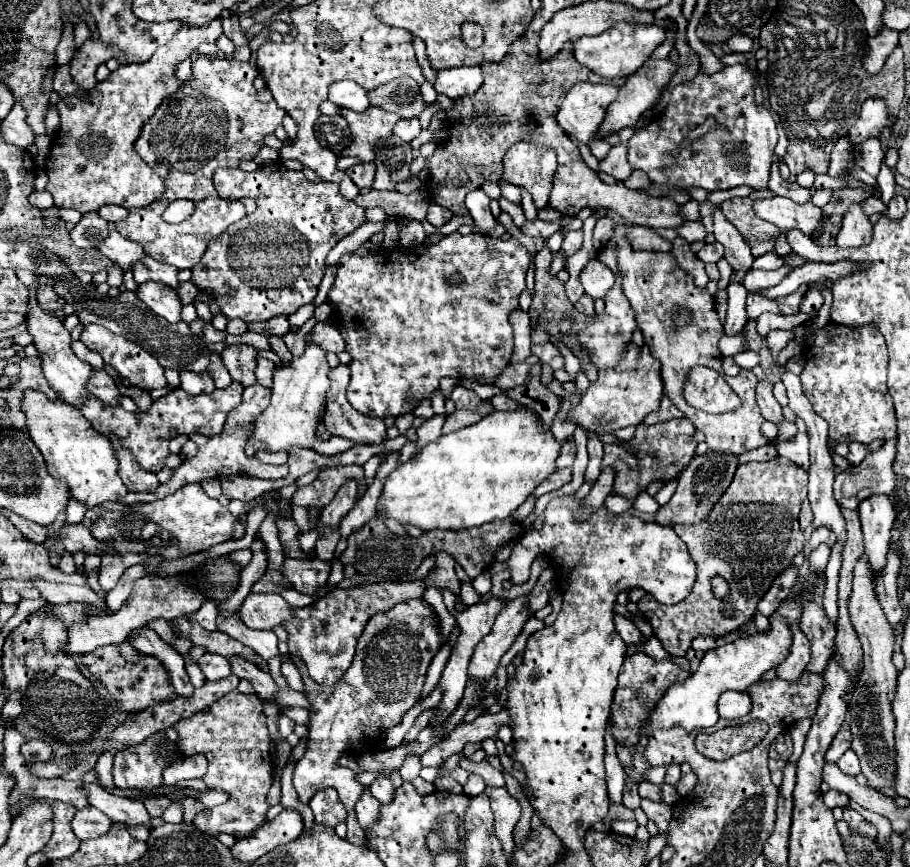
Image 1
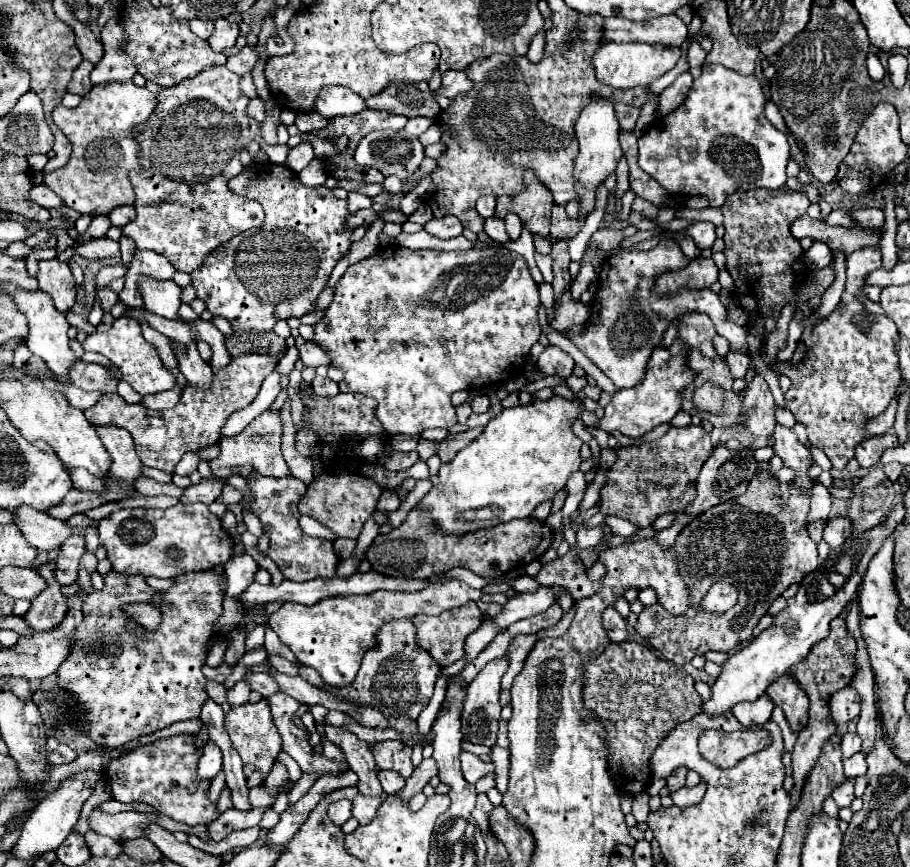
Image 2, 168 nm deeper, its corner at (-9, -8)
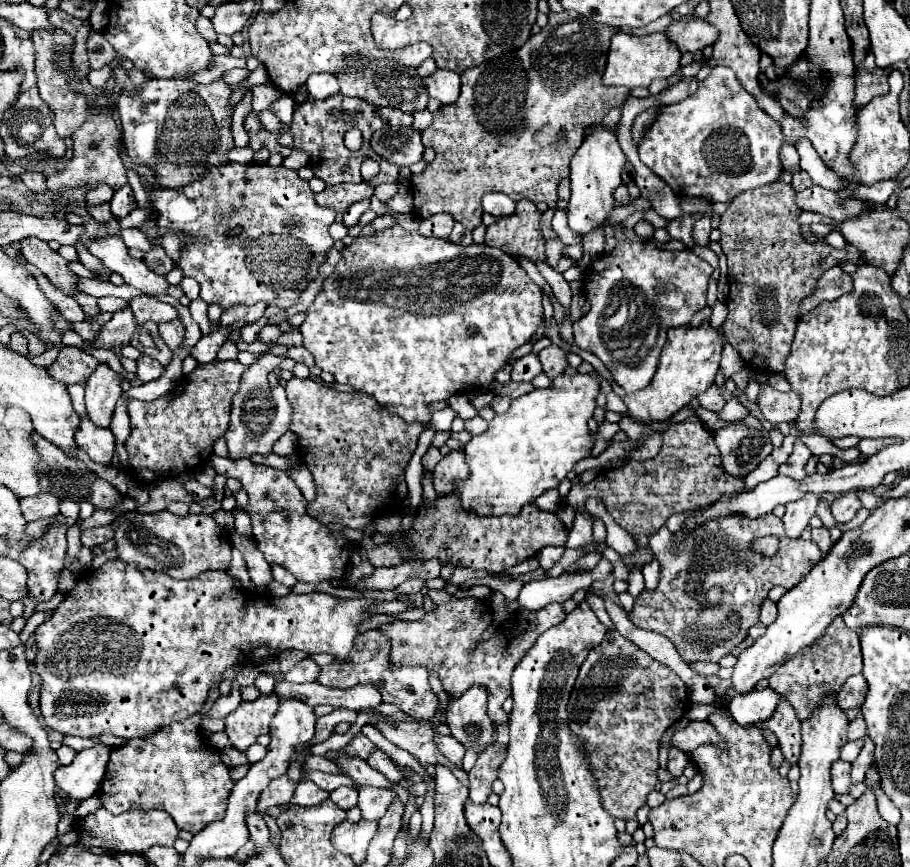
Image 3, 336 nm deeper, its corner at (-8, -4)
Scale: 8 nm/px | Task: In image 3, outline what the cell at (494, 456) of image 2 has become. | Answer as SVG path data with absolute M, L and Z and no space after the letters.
M561 374L561 376L557 376L557 378L553 380L553 384L551 384L549 388L545 388L545 390L537 388L537 390L533 390L533 392L529 392L529 394L525 394L525 396L513 400L513 402L511 402L511 408L509 408L505 414L497 414L497 416L489 422L489 428L487 428L483 434L473 436L473 438L465 444L465 450L467 450L467 464L469 464L469 472L471 472L471 474L469 474L469 478L465 478L465 480L455 480L455 482L453 482L453 494L459 498L461 508L463 508L465 512L471 512L471 514L477 514L477 516L505 516L505 514L517 516L519 510L521 510L525 504L533 502L533 500L535 500L537 496L541 496L543 492L547 492L547 490L551 490L551 488L557 488L559 482L573 470L573 466L575 466L581 458L587 458L589 452L591 452L591 448L593 448L593 444L591 444L591 432L589 432L589 428L587 428L587 422L589 422L589 418L593 416L597 394L599 394L599 378L597 378L597 376L589 376L589 374L567 376L567 374Z

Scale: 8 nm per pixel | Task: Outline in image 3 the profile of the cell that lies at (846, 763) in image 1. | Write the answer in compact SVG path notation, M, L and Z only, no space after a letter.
M857 740L857 742L847 742L847 744L841 748L841 758L843 758L845 762L853 762L853 760L857 758L857 754L859 754L861 746L863 746L863 740Z

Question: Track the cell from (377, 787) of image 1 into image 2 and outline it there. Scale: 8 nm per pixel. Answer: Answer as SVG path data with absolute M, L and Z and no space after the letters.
M378 770L378 780L386 794L396 794L398 790L404 788L404 778L392 770Z

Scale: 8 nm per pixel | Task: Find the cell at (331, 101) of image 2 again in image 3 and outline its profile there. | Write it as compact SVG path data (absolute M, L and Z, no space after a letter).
M311 74L305 86L309 90L309 96L313 96L315 100L325 100L341 92L339 82L333 74Z

